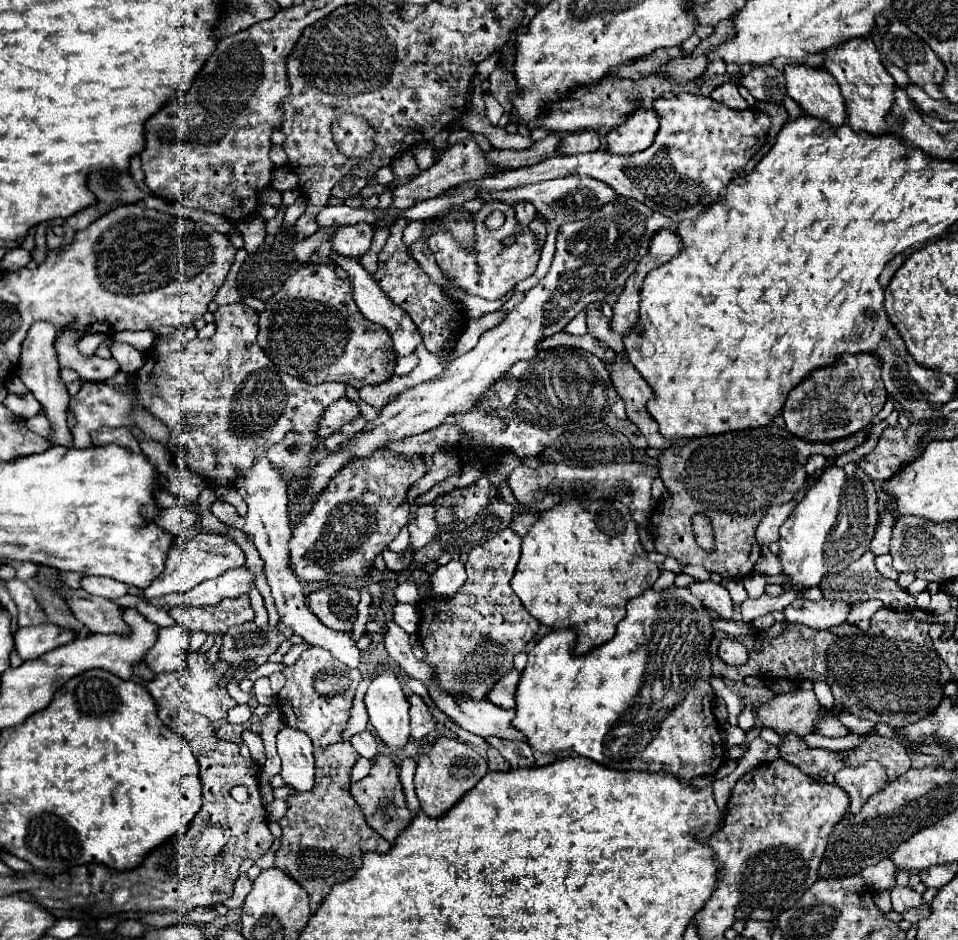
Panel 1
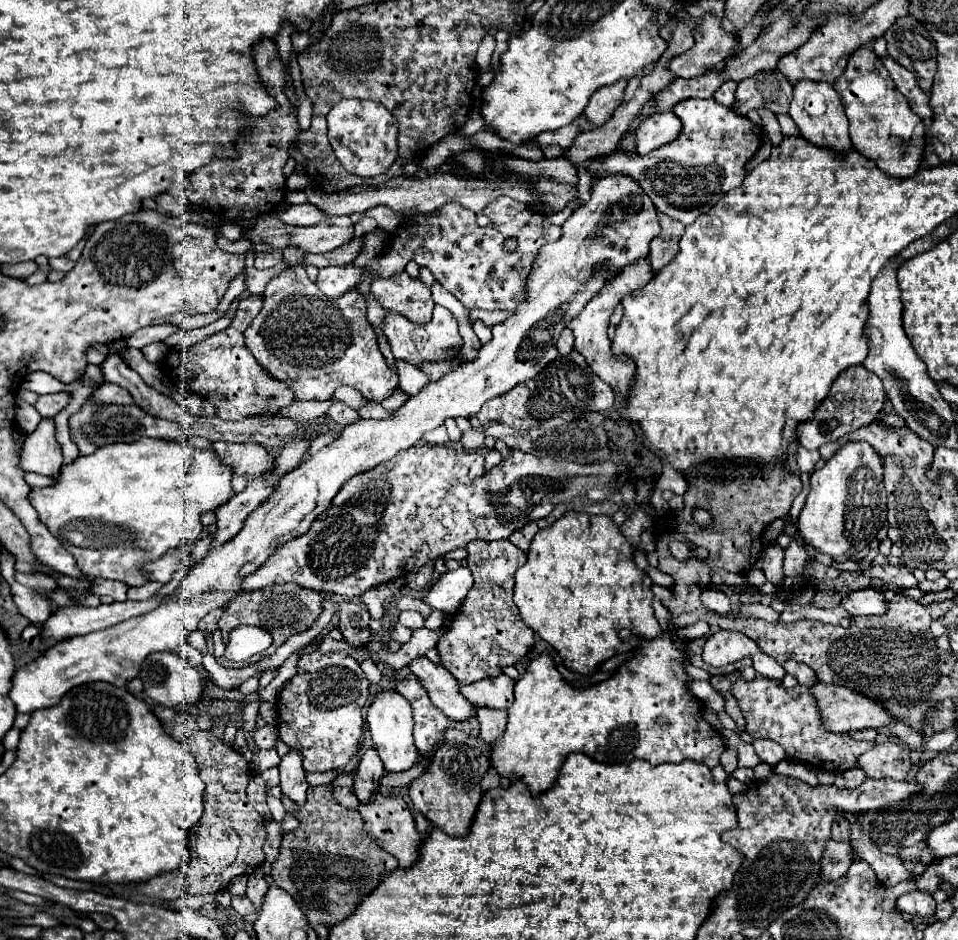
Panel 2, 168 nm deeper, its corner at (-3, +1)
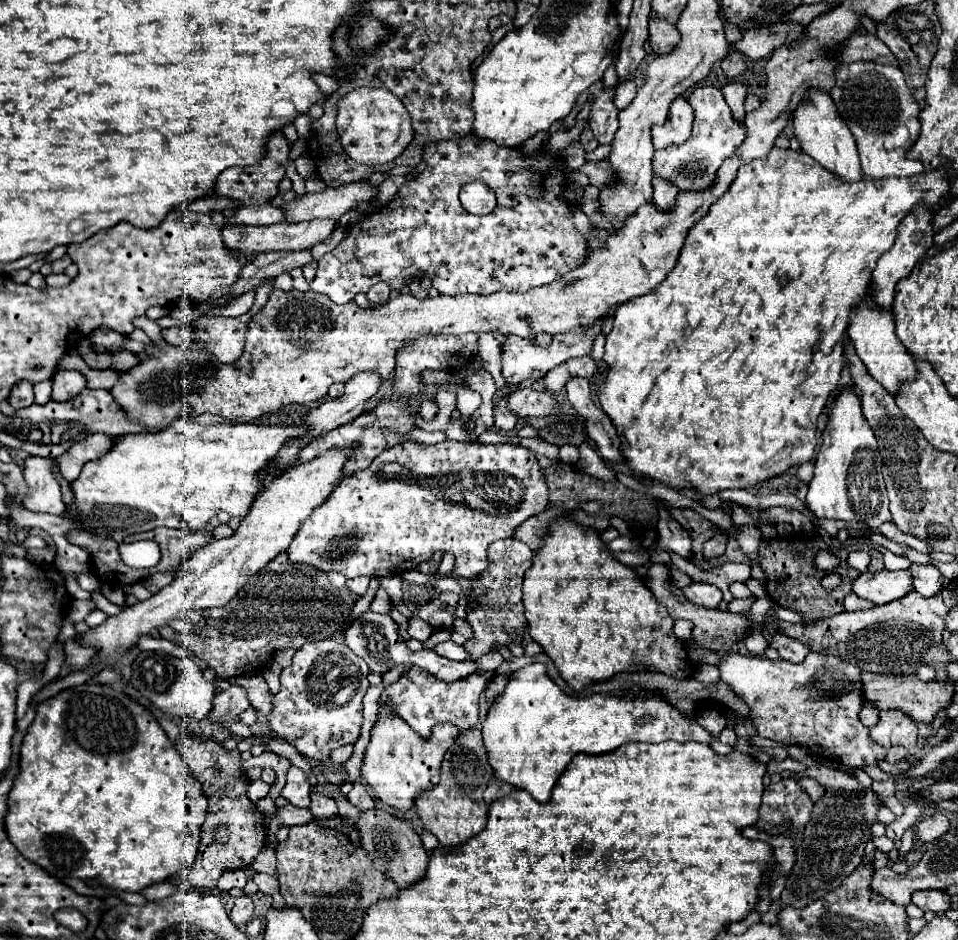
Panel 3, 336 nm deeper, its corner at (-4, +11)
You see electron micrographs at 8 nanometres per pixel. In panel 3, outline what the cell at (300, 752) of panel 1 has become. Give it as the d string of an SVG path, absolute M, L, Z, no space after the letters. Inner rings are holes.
M290 767L288 775L286 775L286 787L282 789L280 795L286 797L296 807L308 807L310 805L310 781L308 781L308 775L298 767Z

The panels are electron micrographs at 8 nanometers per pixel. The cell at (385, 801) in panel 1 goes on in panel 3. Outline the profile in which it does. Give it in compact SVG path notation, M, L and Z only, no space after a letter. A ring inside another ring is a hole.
M370 809L370 811L362 811L356 827L362 833L362 847L366 847L366 851L370 853L374 867L378 867L390 879L394 879L398 889L408 887L414 881L422 879L428 865L428 853L422 845L420 835L414 831L408 819L396 817L382 809Z

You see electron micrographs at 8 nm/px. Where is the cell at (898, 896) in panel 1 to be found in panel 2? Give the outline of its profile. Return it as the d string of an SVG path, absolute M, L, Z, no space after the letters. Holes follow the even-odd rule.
M913 891L913 893L905 893L897 899L897 909L903 913L911 913L917 917L933 917L935 915L935 899L931 897L931 893L925 891Z

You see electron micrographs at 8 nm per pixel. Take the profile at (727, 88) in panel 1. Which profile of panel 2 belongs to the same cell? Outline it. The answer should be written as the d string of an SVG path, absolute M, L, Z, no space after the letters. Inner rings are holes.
M725 81L725 85L721 85L721 87L715 91L713 97L715 97L721 105L731 107L731 105L733 105L733 99L735 99L735 89L737 89L737 83L735 83L735 81Z

